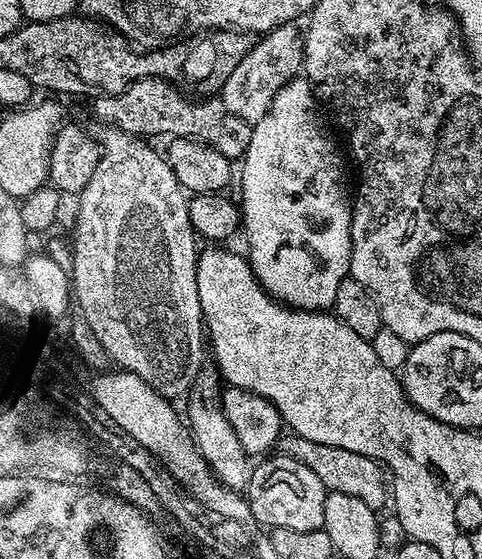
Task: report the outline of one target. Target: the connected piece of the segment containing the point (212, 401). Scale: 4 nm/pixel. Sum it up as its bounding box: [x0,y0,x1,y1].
[186,369,253,492]

